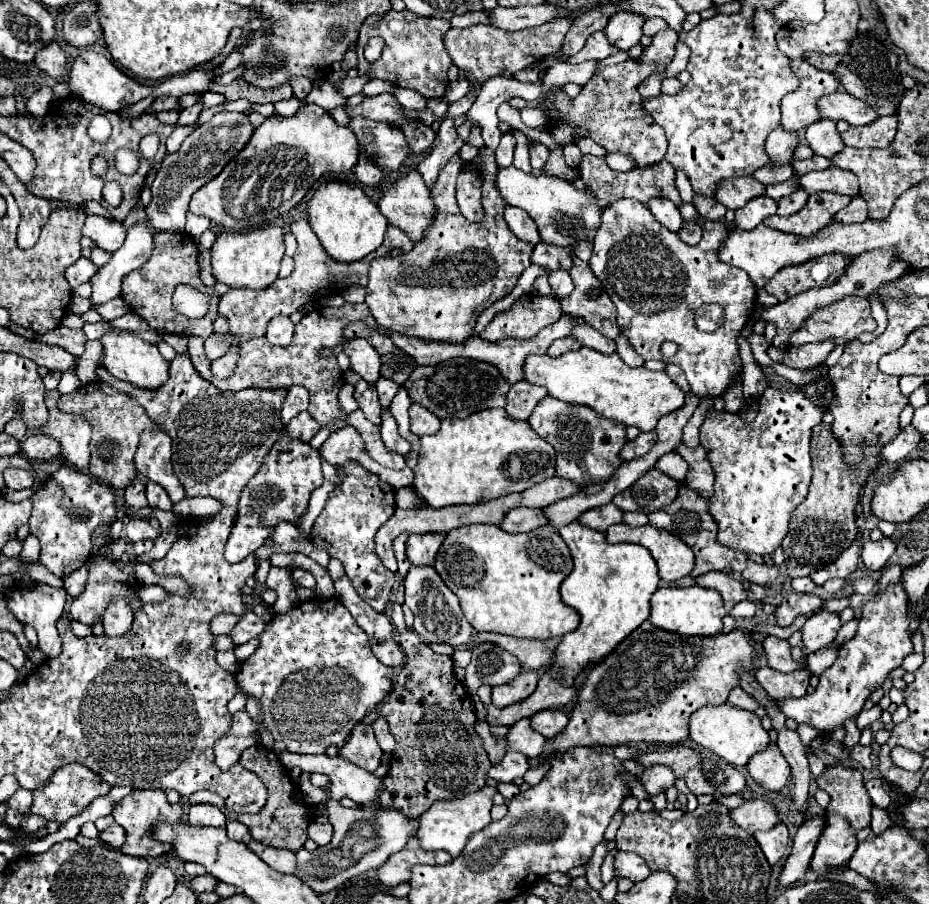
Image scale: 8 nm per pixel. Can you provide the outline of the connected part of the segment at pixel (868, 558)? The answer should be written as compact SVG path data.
M886 537L882 541L876 541L876 543L868 541L868 543L864 543L860 557L862 557L866 569L880 571L888 563L888 559L894 553L894 549L896 549L896 545L894 545L894 541L890 537Z

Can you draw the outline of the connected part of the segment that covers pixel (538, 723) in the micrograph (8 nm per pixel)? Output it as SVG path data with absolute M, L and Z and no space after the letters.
M548 709L540 711L530 719L532 729L536 729L540 735L554 739L558 733L562 733L568 725L568 715L564 715L560 709Z

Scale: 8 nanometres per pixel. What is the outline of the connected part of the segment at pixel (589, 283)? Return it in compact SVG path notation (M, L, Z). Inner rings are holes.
M574 257L574 267L568 273L574 281L574 291L570 297L562 299L564 313L584 317L586 323L610 339L618 337L620 327L616 323L616 307L590 265Z

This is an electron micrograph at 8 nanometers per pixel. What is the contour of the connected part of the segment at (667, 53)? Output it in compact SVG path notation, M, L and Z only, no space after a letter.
M664 29L654 35L654 41L650 47L646 47L646 53L640 61L624 61L620 65L612 65L602 69L598 75L594 75L580 91L580 95L572 101L566 97L562 89L556 91L556 101L550 109L550 133L556 143L568 145L574 143L578 137L592 137L598 145L602 145L608 151L630 155L636 163L636 167L648 167L664 159L666 153L666 135L656 125L652 117L642 108L642 97L638 88L640 83L654 71L662 69L664 63L668 63L674 57L674 47L678 43L678 33L672 29Z

